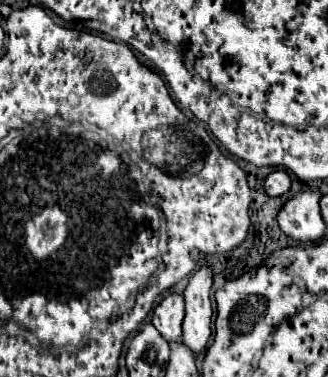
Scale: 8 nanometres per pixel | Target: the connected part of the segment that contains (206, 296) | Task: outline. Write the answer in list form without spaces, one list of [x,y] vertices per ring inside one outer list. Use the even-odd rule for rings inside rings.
[[[201,267],[189,279],[185,289],[185,319],[183,319],[183,343],[199,355],[207,349],[211,339],[211,283],[213,275],[209,267]]]

